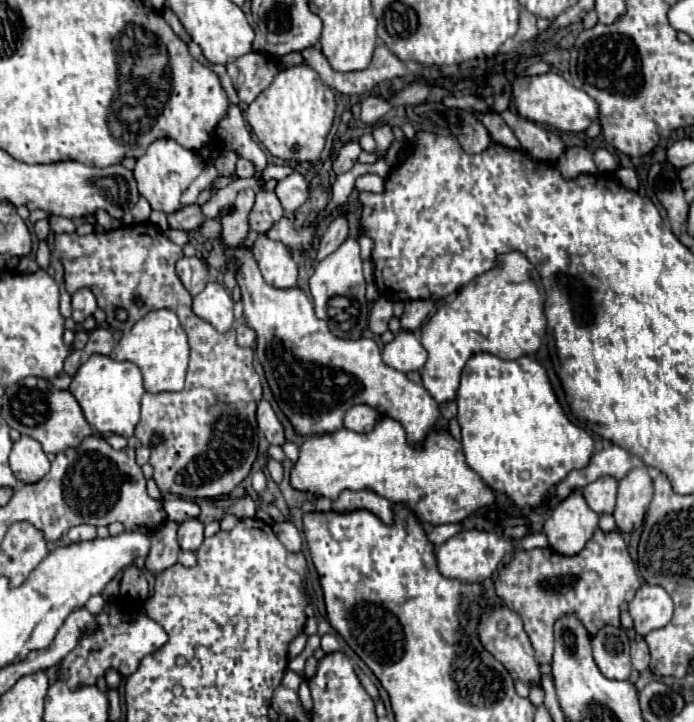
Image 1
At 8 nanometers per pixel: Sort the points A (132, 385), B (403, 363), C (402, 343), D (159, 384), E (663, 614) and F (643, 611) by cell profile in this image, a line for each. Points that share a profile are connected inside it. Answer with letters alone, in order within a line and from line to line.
A
B C
D
E F

